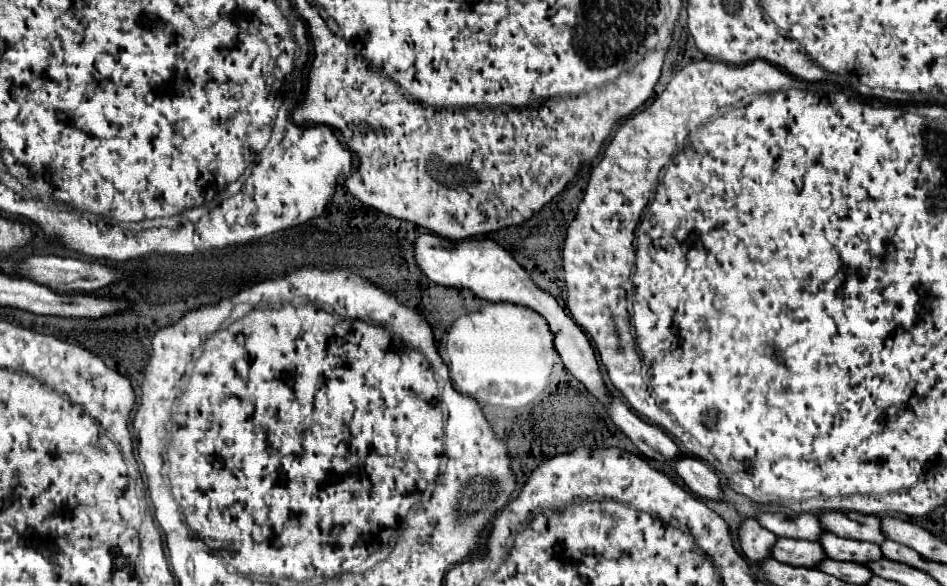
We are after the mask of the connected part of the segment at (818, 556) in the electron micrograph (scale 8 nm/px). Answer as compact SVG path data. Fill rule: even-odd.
M779 538L777 544L773 546L775 560L781 560L785 564L793 566L817 566L821 564L827 556L819 542L809 542L809 540L795 540L795 538Z

